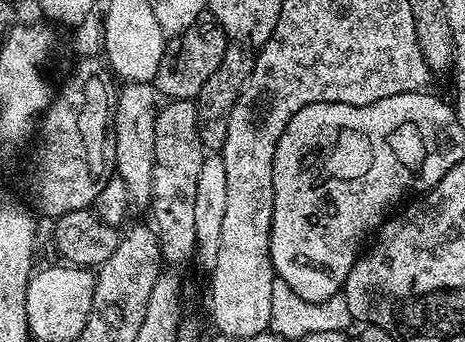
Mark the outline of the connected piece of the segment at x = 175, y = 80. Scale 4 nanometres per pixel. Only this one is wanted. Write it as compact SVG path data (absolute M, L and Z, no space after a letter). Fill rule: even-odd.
M200 20L185 28L185 32L168 37L153 81L154 89L167 100L198 99L205 80L217 72L228 45L227 33L213 20Z

